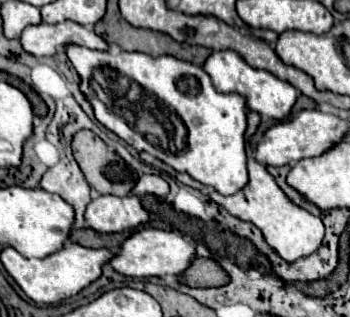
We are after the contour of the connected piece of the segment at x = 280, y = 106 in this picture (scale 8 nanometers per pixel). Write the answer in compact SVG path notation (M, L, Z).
M214 51L204 63L204 71L212 77L216 91L238 93L238 95L246 97L250 111L256 111L268 119L284 121L290 115L290 111L298 99L298 91L290 83L270 75L268 71L258 71L258 69L250 67L240 55L234 55L234 51Z

